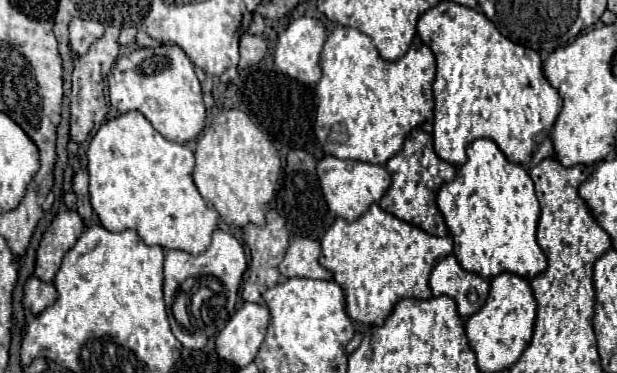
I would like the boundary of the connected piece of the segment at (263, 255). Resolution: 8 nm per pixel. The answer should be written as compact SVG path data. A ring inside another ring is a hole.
M269 210L266 213L266 224L264 226L256 226L256 224L248 224L242 228L244 232L244 242L250 246L250 254L252 254L252 262L250 262L250 272L248 278L244 282L242 288L242 298L248 302L256 302L256 304L264 304L262 294L278 284L280 272L278 272L278 264L288 248L288 230L286 230L286 222L278 216L275 210Z

